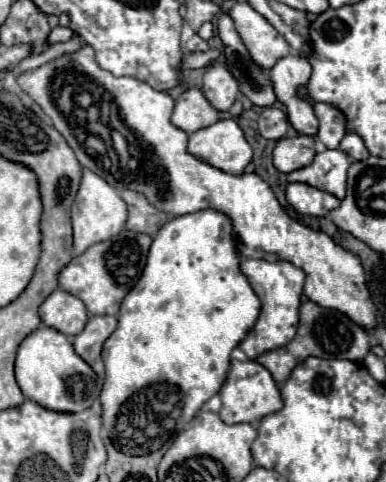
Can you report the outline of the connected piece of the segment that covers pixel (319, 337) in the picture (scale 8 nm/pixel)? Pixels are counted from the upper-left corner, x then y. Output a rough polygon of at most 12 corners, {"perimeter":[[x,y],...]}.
{"perimeter":[[307,301],[299,331],[259,355],[277,383],[311,355],[361,363],[369,333]]}

